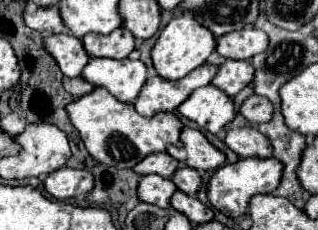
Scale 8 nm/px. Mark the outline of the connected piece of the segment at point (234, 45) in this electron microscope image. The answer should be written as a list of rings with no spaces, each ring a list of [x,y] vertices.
[[[240,29],[216,39],[216,53],[224,59],[252,59],[266,51],[268,35],[260,29]]]

